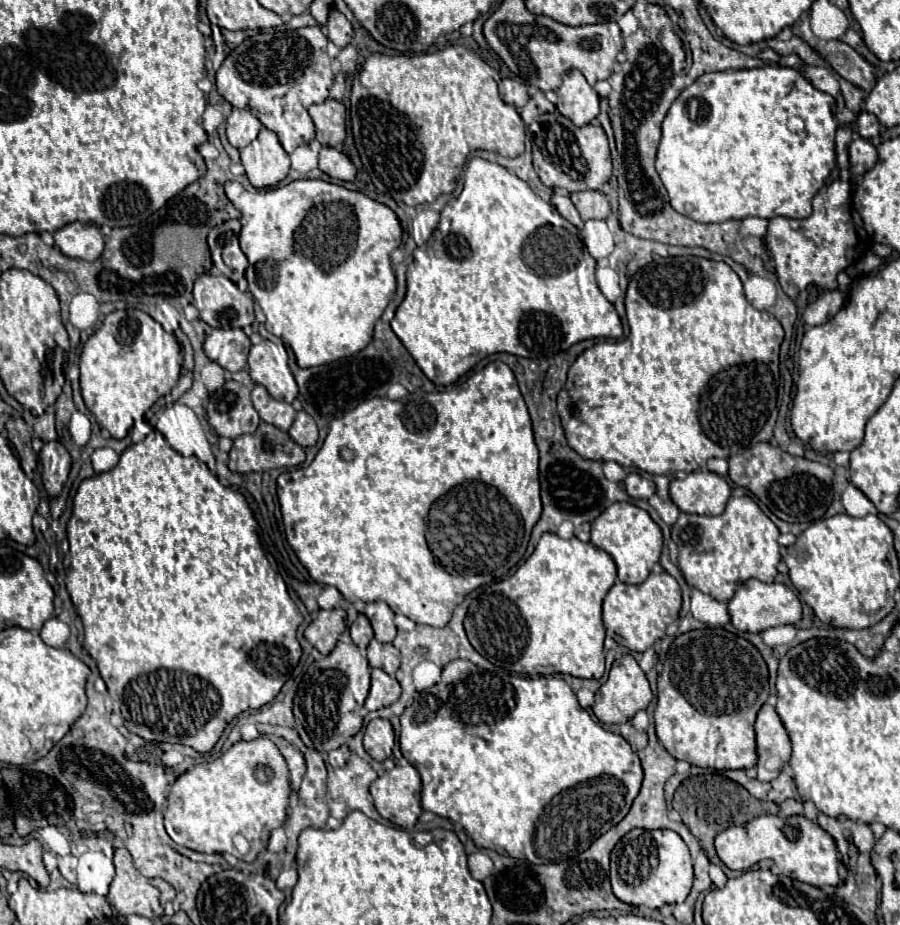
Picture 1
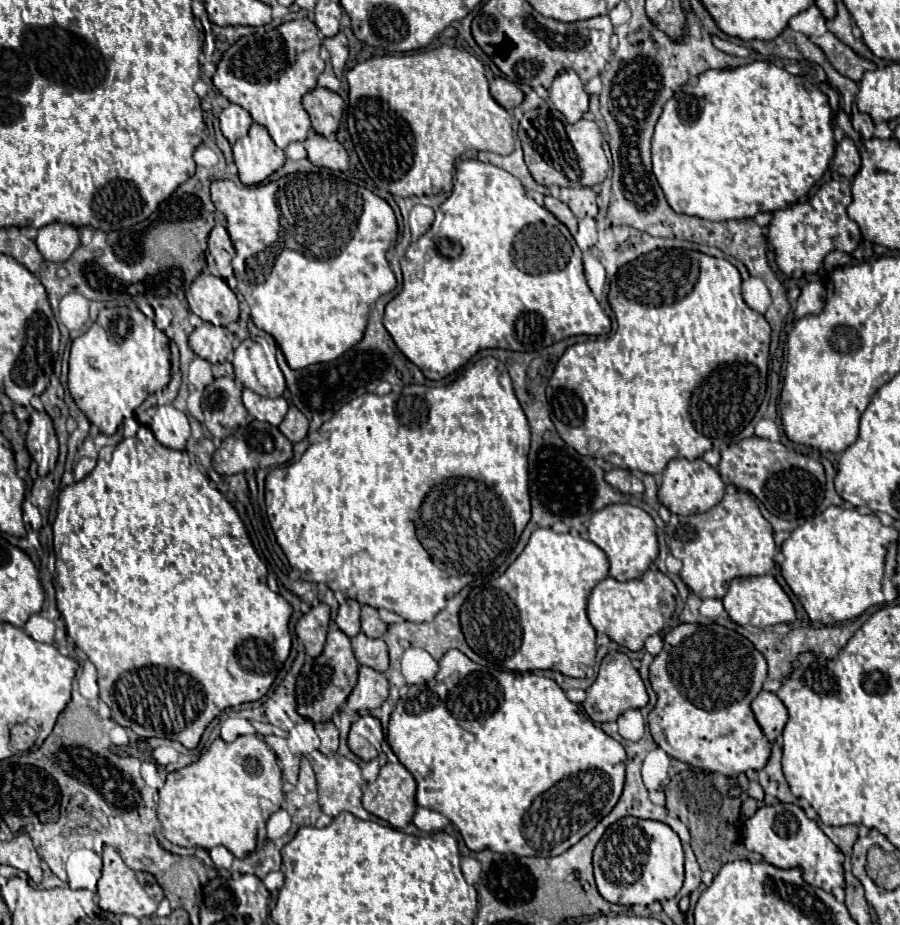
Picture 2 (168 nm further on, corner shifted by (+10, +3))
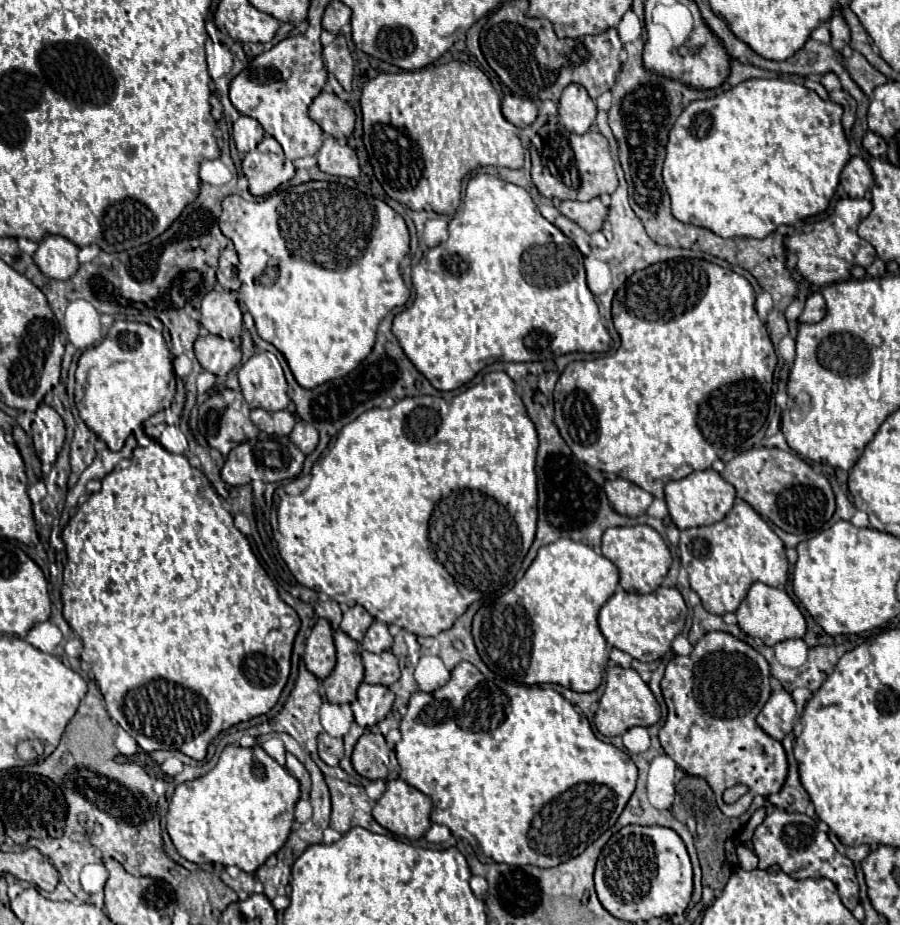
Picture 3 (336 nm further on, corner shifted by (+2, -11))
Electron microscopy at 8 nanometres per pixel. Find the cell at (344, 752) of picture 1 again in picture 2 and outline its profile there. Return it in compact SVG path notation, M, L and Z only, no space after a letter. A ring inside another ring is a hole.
M325 722L325 724L315 724L315 730L319 734L319 740L321 740L321 752L323 754L331 754L337 750L339 746L339 730L333 722Z

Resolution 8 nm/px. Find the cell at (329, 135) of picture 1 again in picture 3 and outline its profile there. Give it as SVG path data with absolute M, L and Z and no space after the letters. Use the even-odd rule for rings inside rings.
M321 92L309 106L309 116L321 130L339 142L347 140L355 128L355 112L347 102L341 102L335 94Z

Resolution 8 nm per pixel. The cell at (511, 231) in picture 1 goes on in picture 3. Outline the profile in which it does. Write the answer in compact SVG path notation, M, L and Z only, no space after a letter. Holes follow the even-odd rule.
M477 174L469 180L465 198L463 198L459 210L455 212L455 216L449 222L449 238L445 242L441 242L439 246L427 250L423 254L423 258L413 266L411 280L413 280L413 288L415 288L415 302L407 310L403 310L401 314L395 316L393 334L397 336L397 340L403 348L403 352L407 354L407 358L433 384L433 388L437 388L437 390L455 390L455 388L467 384L487 364L497 362L497 360L503 360L503 362L549 362L549 360L559 358L559 356L569 354L569 352L597 352L597 354L603 354L603 352L611 350L613 338L609 336L607 328L603 326L595 296L587 288L587 282L585 282L583 254L573 244L573 240L569 240L557 226L551 224L560 214L558 209L554 206L544 207L546 207L546 210L542 206L538 207L539 210L537 210L535 202L531 200L531 194L521 186L503 182L499 178L493 178L491 174Z

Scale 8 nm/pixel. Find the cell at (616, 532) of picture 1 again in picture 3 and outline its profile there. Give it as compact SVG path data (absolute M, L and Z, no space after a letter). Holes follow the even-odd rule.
M645 524L607 528L603 534L601 550L603 556L607 556L619 568L619 576L621 576L619 584L627 592L637 592L637 594L655 592L671 566L671 554L665 540L657 530Z

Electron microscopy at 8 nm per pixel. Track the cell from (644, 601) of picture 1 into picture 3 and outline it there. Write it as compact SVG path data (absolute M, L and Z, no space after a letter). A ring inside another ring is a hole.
M619 586L599 612L599 628L613 648L627 652L639 662L653 662L671 648L671 640L683 630L685 618L687 606L677 588L661 586L651 594L631 594Z

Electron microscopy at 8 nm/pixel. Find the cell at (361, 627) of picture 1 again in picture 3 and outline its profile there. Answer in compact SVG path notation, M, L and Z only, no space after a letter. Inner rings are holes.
M353 606L353 608L349 608L349 610L343 614L341 630L343 630L349 638L361 642L361 638L363 638L365 632L369 630L371 622L373 622L373 616L371 616L363 606Z

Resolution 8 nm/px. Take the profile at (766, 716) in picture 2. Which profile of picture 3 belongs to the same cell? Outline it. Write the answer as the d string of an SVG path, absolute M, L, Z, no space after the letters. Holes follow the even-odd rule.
M773 692L771 698L767 700L765 708L757 716L757 724L763 732L767 732L771 738L783 740L795 724L797 718L797 708L789 692Z

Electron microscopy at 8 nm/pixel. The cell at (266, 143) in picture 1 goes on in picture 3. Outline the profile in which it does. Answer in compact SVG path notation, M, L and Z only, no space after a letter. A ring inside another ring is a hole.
M265 136L255 150L243 158L243 172L249 180L249 192L255 198L267 196L283 182L295 176L295 166L283 156L283 148L271 136Z

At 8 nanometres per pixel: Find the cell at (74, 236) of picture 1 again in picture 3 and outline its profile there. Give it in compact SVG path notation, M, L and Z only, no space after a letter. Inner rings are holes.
M47 236L45 240L39 242L39 250L33 254L33 260L45 276L57 278L57 280L67 280L79 268L77 252L79 252L79 248L73 242L69 242L67 238Z

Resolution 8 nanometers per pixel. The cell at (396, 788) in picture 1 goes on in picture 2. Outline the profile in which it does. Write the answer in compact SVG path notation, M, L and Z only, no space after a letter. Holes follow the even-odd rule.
M385 764L377 776L375 782L369 782L363 790L363 808L375 816L379 816L381 820L387 820L393 828L403 830L415 814L415 778L411 776L411 772L401 766L401 764Z

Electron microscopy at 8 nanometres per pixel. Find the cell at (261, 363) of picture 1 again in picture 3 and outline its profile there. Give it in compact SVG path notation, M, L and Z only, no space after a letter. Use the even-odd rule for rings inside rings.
M269 352L253 354L239 368L241 392L251 408L263 408L267 412L285 410L291 404L287 396L287 380L277 358Z

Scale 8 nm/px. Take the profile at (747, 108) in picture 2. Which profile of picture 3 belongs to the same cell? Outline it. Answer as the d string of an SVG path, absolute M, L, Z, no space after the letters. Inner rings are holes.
M751 78L713 98L691 102L669 132L663 164L673 216L685 224L707 228L721 238L765 238L767 220L775 226L791 226L823 212L837 190L843 166L851 158L841 114L843 108L839 104L821 100L803 84L781 78Z

